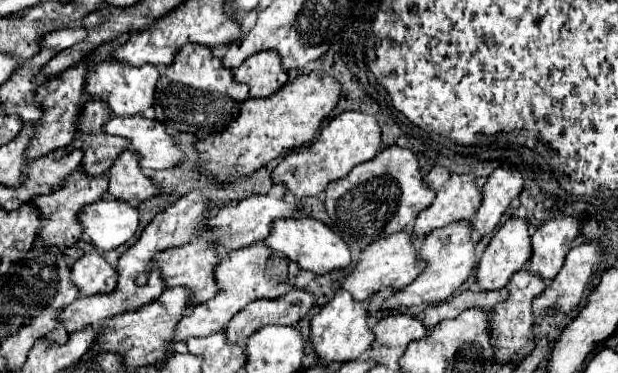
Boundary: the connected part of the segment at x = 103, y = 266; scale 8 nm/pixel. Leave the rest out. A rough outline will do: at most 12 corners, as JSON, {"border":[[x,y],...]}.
{"border":[[87,240],[71,268],[81,294],[117,286],[117,270]]}

